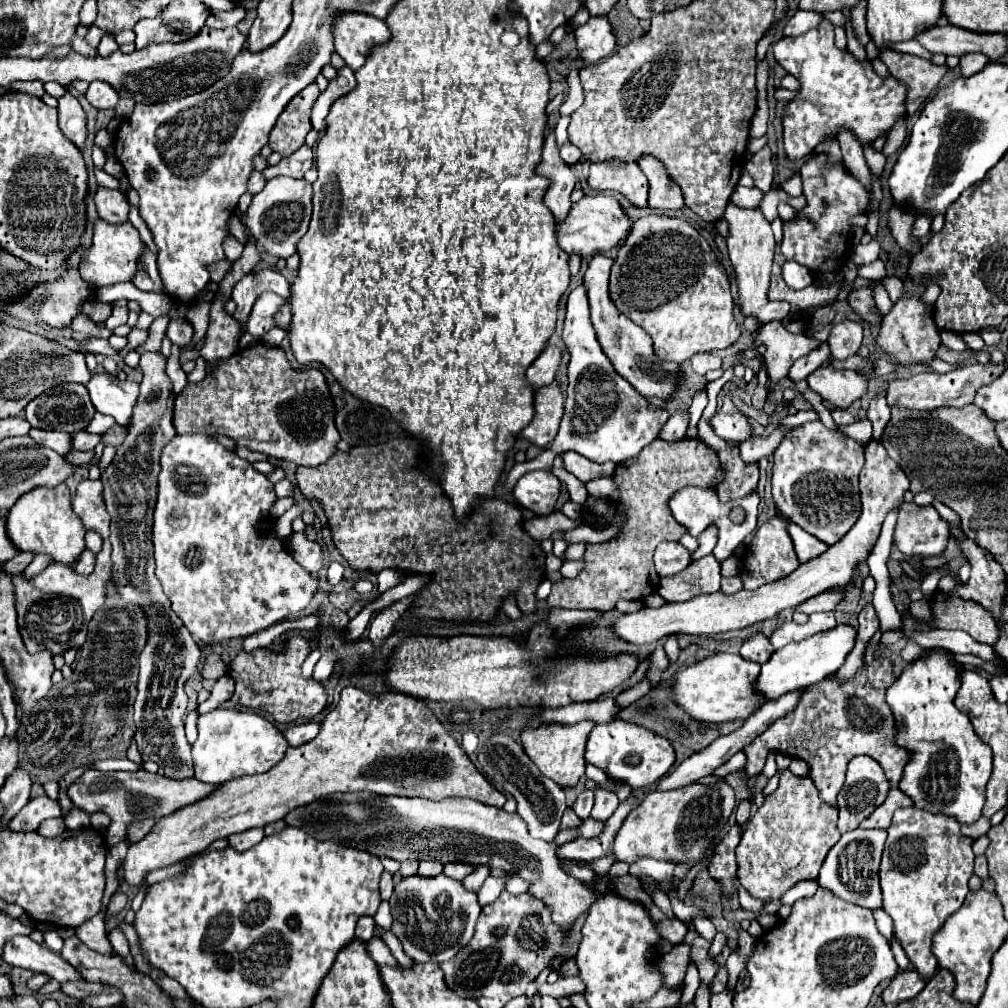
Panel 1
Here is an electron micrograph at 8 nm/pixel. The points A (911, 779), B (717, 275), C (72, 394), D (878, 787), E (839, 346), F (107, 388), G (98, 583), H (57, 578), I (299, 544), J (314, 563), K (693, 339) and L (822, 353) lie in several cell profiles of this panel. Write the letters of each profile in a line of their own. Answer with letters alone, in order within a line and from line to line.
A
B K
C
D
E
F
G H
I J
L

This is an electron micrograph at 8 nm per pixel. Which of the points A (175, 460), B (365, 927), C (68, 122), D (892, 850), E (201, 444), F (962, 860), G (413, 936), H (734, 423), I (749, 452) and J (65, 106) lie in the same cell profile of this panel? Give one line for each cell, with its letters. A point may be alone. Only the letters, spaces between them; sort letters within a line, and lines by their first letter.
A E
B
C J
D F
G
H
I

